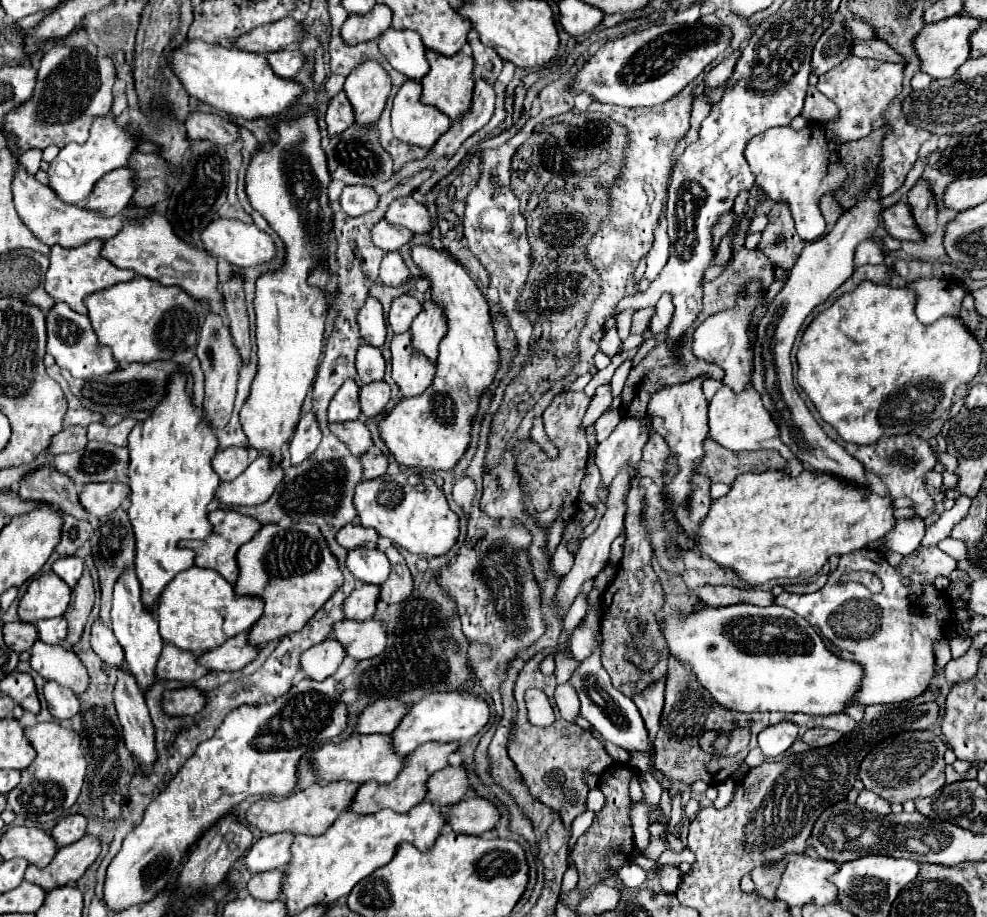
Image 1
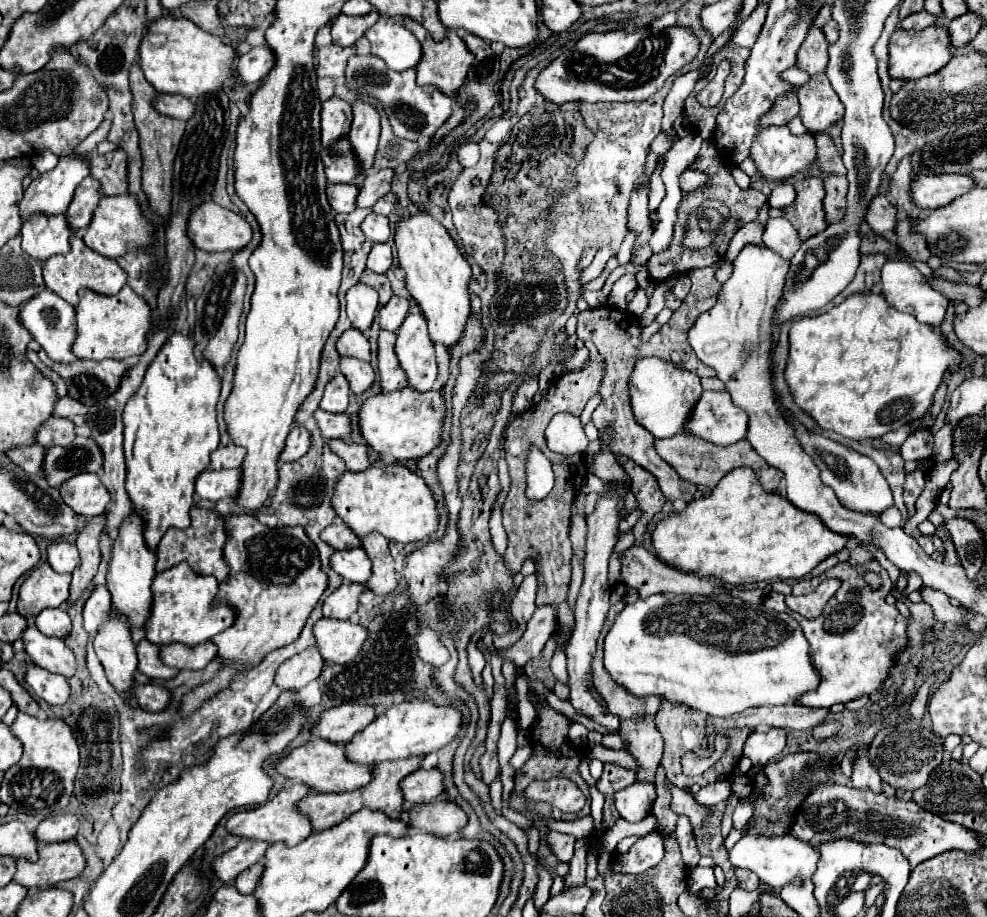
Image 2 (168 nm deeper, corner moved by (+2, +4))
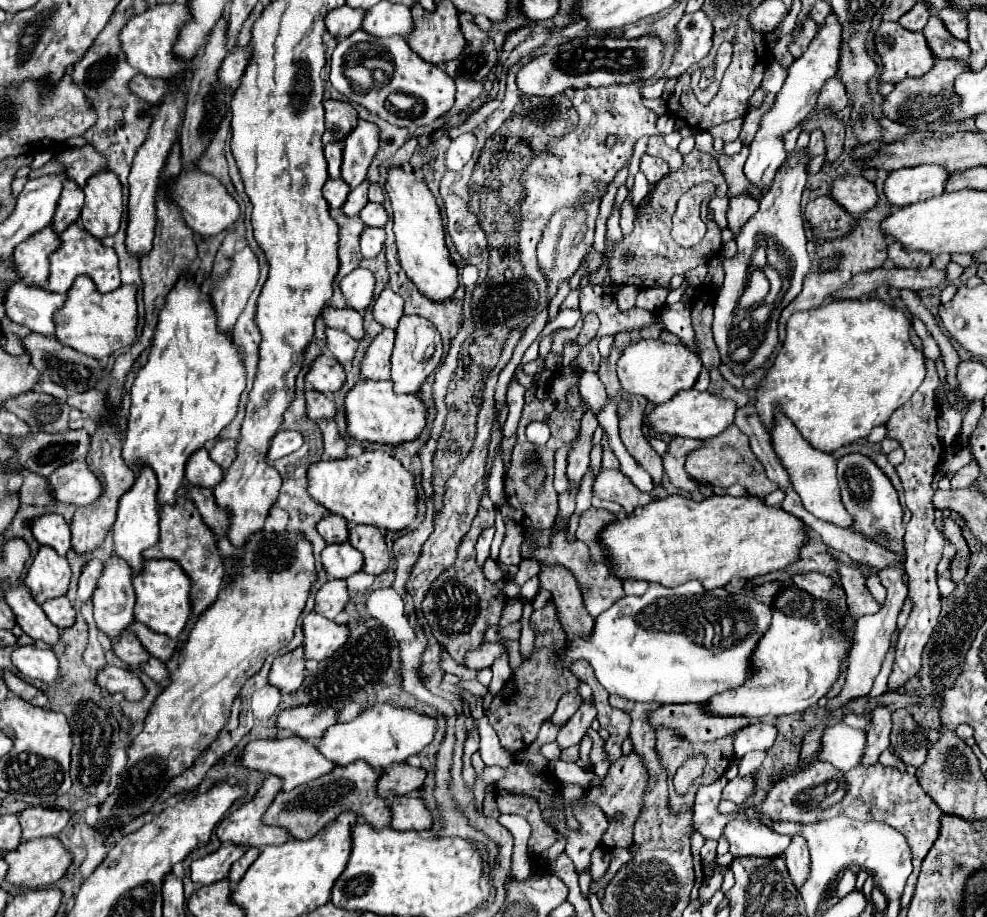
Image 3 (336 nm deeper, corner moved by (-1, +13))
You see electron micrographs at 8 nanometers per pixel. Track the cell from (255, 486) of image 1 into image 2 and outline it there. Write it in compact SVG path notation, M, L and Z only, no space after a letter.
M241 468L237 470L205 470L205 474L199 474L195 482L195 494L207 500L223 500L223 498L235 498L237 488L241 488Z

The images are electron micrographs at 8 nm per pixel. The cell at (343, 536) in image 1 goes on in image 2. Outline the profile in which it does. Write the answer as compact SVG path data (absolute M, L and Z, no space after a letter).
M333 522L331 526L327 526L321 532L321 540L327 542L329 546L333 546L335 550L349 550L349 548L361 546L361 538L351 534L351 530L349 530L349 526L345 526L345 522Z

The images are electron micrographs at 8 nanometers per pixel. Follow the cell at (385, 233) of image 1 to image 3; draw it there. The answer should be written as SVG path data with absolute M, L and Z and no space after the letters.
M368 203L364 209L362 209L362 221L364 225L368 227L384 227L386 221L388 221L388 215L386 215L386 209L378 203Z

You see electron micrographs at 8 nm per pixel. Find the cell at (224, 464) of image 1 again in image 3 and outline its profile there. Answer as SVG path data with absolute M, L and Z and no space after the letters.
M218 439L210 449L210 459L218 463L222 469L228 469L236 459L236 441L234 439Z

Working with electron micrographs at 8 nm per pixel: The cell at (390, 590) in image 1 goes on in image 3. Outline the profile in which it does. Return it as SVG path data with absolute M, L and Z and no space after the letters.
M350 525L348 543L354 545L364 555L364 571L370 575L380 575L388 569L390 553L386 549L384 533L372 525Z

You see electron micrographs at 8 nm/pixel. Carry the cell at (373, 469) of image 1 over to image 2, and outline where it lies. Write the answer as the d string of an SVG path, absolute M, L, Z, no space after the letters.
M347 438L347 440L329 440L329 446L339 458L343 458L343 462L347 464L347 470L351 472L361 472L371 466L367 446L363 444L355 444L353 440Z

